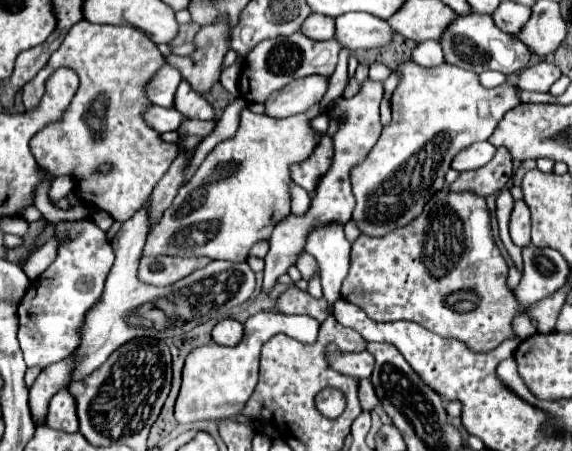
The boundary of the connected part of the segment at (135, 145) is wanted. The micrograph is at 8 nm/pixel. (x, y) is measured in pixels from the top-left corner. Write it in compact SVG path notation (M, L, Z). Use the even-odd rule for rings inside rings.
M83 19L71 27L71 31L63 39L61 47L51 55L47 65L23 87L23 91L21 91L23 103L27 109L29 107L33 109L41 101L47 77L57 67L71 67L77 71L81 85L79 85L79 91L73 97L69 109L65 111L63 121L37 133L31 139L31 153L35 157L35 161L39 163L39 167L49 171L53 177L59 177L59 175L75 177L77 195L87 209L91 209L91 211L101 209L101 211L109 213L113 219L131 219L133 213L137 213L145 205L155 183L159 183L159 179L167 173L169 165L177 157L177 149L179 149L177 143L165 143L161 139L161 133L151 129L143 119L145 111L151 107L151 101L147 99L147 93L145 93L147 83L153 79L153 75L163 65L167 65L165 57L161 55L157 45L139 29L115 27L115 25L95 25L95 23L89 23ZM105 163L111 165L111 169L107 173L101 173L99 167Z

